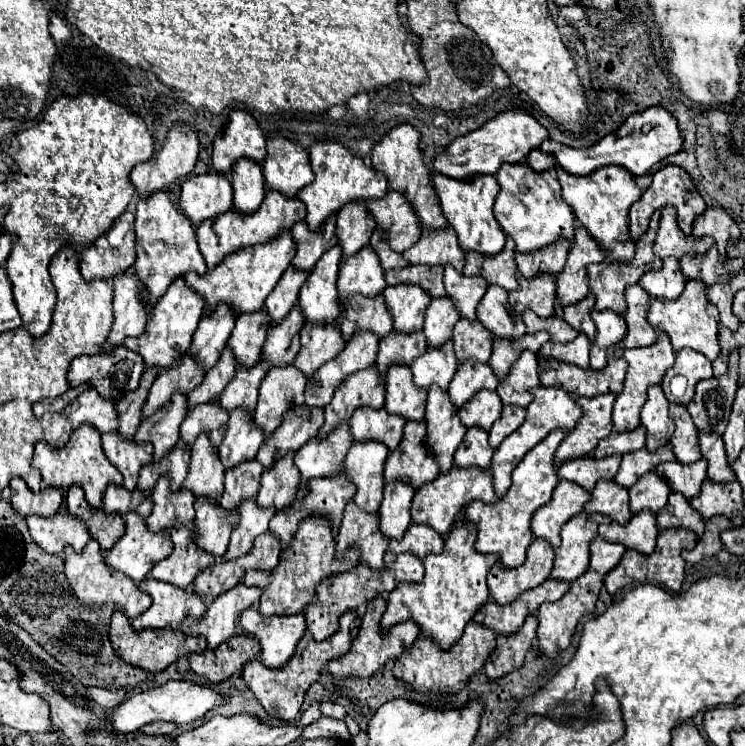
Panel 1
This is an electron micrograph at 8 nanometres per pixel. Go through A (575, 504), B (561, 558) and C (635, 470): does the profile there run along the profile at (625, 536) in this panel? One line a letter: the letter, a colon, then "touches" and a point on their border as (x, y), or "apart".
A: apart
B: touches (601, 524)
C: apart

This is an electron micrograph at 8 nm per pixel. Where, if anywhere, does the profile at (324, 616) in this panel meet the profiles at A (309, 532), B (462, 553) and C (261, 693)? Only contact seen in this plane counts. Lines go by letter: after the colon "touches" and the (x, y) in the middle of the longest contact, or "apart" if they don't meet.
A: touches (321, 582)
B: touches (408, 581)
C: touches (336, 631)

